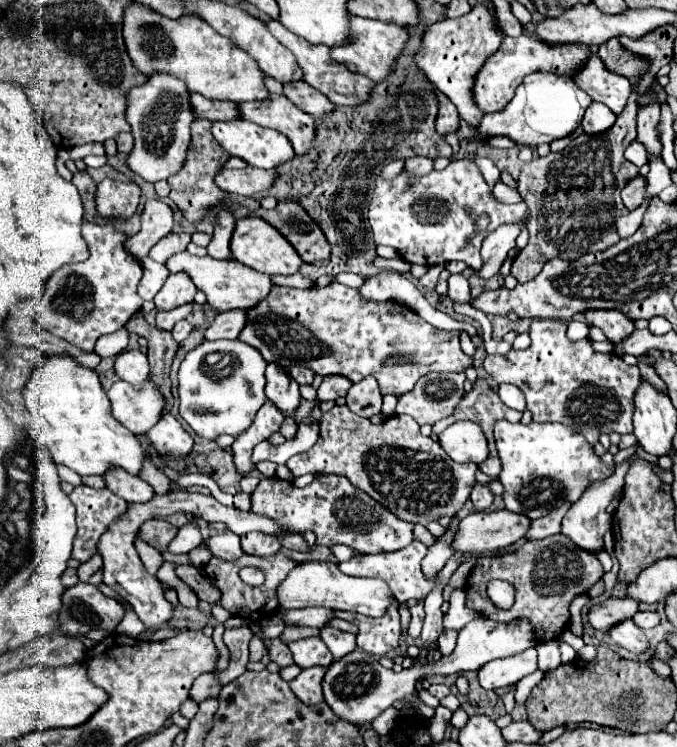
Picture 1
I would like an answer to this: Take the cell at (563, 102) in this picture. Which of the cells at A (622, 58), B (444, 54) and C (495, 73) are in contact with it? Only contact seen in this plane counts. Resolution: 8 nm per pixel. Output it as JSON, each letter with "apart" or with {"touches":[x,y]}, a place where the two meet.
{"A":"apart","B":{"touches":[479,121]},"C":{"touches":[522,80]}}

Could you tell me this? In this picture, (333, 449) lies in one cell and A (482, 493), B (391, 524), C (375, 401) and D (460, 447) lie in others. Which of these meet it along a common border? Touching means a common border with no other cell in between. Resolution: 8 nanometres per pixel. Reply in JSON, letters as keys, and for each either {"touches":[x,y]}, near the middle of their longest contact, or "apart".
{"A":{"touches":[471,491]},"B":{"touches":[367,494]},"C":{"touches":[356,412]},"D":{"touches":[454,460]}}

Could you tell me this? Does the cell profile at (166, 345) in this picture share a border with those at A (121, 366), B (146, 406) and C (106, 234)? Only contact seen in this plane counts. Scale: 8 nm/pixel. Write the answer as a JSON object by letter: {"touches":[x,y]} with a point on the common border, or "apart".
{"A":{"touches":[149,363]},"B":{"touches":[160,390]},"C":{"touches":[129,319]}}

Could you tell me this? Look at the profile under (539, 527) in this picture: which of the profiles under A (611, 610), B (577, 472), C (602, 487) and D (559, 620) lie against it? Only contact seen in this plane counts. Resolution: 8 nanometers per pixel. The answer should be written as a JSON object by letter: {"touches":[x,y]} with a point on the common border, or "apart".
{"A":"apart","B":{"touches":[551,509]},"C":{"touches":[563,517]},"D":{"touches":[545,537]}}

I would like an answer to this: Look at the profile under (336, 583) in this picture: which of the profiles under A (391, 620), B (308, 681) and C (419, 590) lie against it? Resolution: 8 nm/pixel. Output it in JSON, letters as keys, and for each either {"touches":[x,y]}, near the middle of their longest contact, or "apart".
{"A":{"touches":[365,614]},"B":"apart","C":{"touches":[367,577]}}

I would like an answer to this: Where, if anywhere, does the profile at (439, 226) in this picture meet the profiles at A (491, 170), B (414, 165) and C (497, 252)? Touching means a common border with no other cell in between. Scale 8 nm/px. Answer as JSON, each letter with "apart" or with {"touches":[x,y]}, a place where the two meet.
{"A":{"touches":[480,170]},"B":{"touches":[425,175]},"C":{"touches":[490,232]}}

